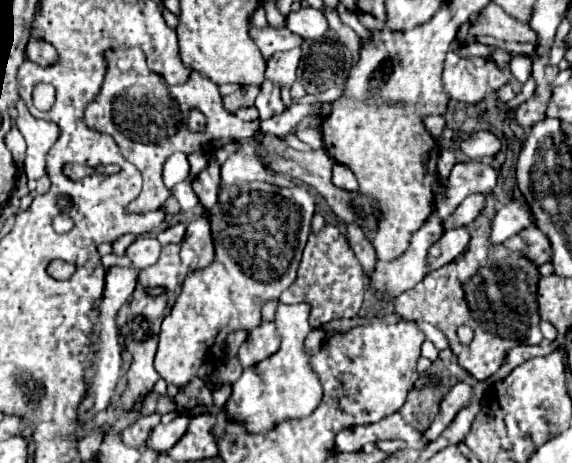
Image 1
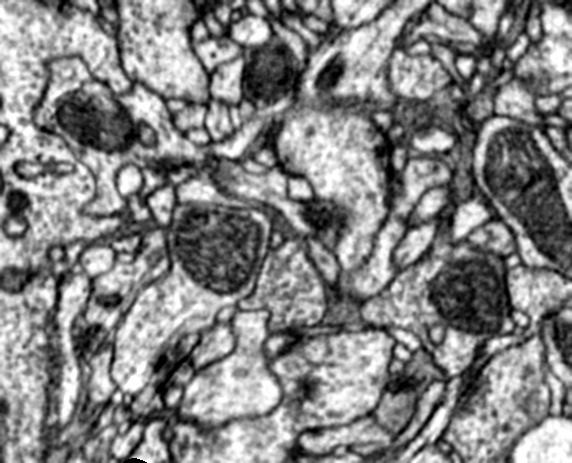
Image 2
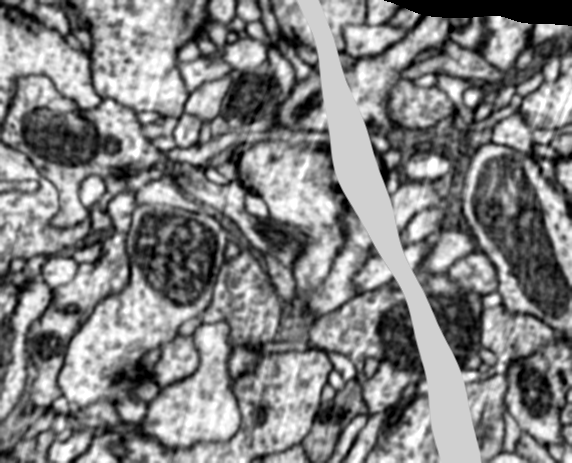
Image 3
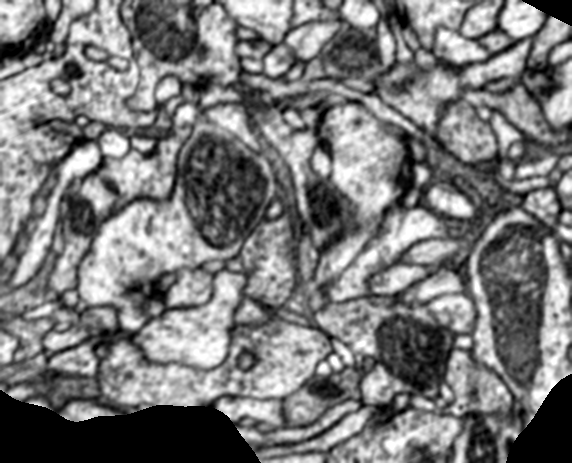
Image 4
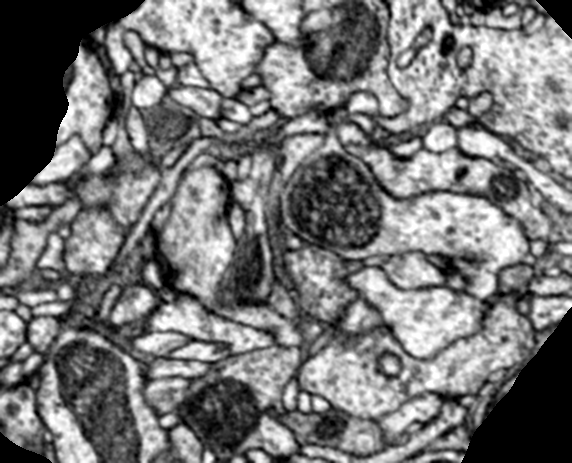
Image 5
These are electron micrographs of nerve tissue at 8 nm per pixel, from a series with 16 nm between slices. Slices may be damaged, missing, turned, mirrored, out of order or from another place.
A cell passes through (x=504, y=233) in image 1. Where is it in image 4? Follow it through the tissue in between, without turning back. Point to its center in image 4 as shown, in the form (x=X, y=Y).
(x=446, y=281)

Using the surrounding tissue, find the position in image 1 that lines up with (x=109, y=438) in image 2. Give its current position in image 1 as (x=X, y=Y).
(x=150, y=427)

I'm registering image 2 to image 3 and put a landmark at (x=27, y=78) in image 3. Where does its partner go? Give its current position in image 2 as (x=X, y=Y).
(x=61, y=62)

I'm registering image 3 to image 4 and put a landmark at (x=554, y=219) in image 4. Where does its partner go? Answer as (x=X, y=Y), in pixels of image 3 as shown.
(x=525, y=142)

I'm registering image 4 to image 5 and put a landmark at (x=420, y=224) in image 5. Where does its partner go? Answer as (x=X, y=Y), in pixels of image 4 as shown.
(x=164, y=238)

